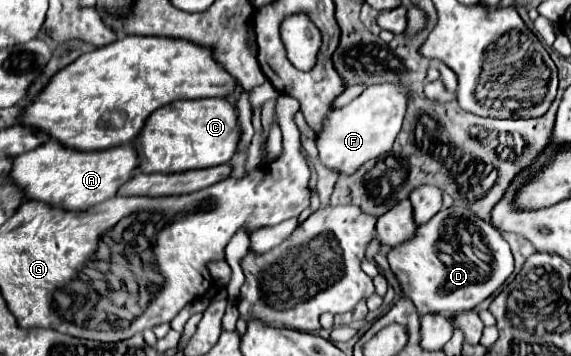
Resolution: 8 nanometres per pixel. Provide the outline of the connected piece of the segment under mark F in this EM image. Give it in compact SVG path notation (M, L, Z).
M384 82L378 86L368 86L350 104L332 110L324 120L324 130L316 138L320 160L336 172L350 174L366 160L388 152L396 134L402 128L402 120L408 106L408 92L408 86Z

